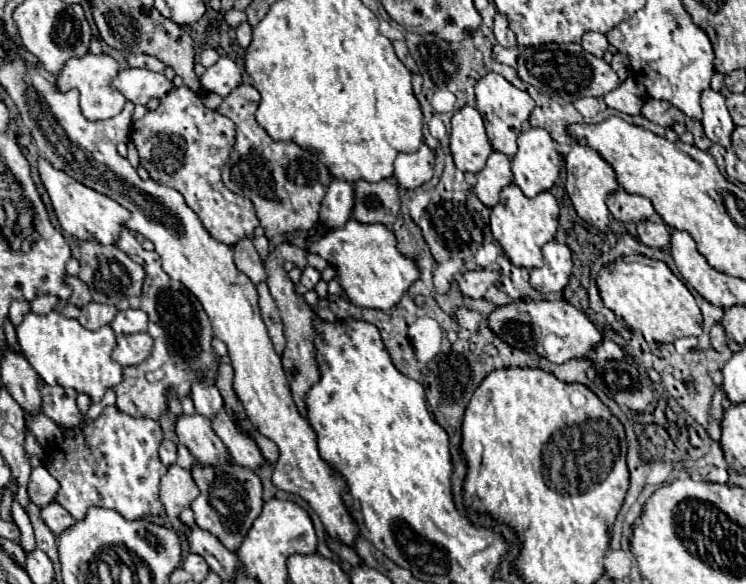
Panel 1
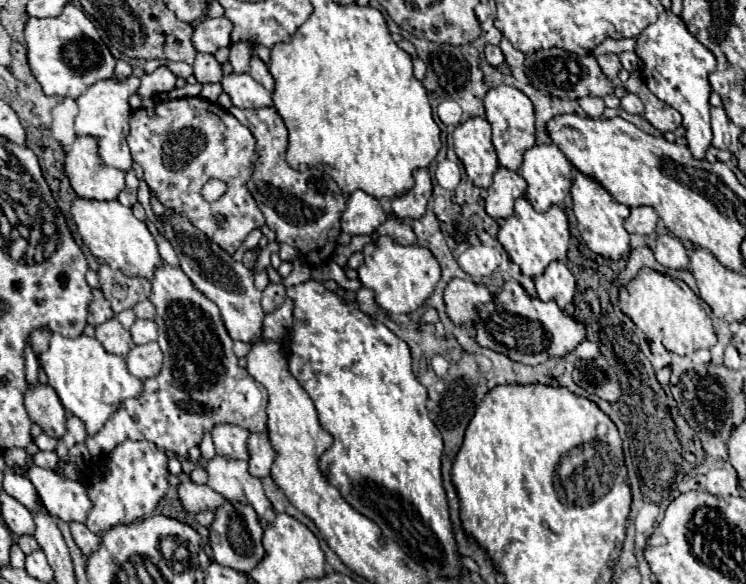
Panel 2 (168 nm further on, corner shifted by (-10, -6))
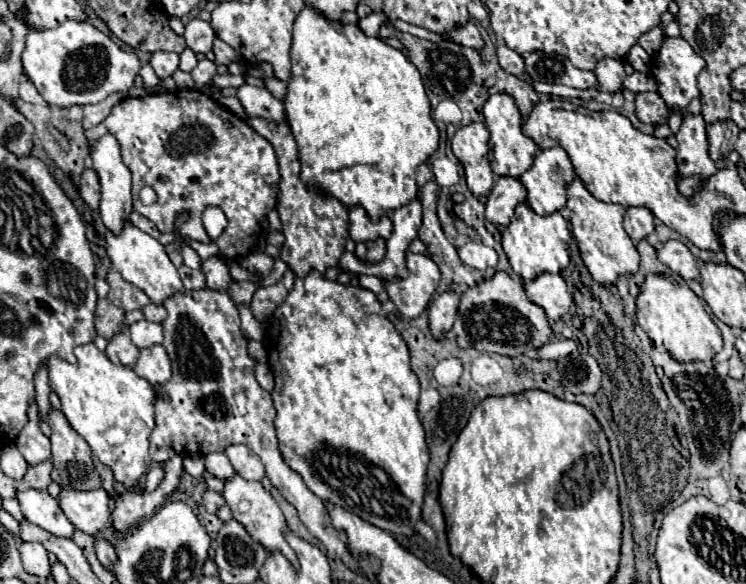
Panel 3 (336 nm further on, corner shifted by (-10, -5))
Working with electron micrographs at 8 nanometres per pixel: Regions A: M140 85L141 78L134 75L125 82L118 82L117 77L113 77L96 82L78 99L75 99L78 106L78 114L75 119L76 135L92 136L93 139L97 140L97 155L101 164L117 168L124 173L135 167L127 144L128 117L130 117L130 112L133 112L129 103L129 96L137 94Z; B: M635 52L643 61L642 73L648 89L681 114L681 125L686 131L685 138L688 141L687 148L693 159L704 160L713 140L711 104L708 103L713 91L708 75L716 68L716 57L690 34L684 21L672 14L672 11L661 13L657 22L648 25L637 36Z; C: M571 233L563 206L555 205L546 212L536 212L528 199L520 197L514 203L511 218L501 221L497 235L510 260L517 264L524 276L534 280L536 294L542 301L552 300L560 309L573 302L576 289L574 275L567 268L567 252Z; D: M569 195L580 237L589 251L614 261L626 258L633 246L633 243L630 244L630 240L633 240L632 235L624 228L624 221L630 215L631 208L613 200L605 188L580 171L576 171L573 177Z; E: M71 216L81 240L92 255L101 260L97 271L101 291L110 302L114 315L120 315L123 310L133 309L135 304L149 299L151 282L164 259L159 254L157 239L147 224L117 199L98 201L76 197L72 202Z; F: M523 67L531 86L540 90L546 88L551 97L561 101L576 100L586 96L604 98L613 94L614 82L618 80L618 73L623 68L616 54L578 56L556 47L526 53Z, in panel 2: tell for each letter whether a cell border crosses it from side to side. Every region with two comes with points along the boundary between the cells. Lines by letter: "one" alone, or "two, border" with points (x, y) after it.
A: one
B: one
C: two, border (565, 262), (563, 260), (553, 261), (533, 279)
D: one
E: two, border (101, 261), (105, 261), (111, 267), (119, 269), (126, 275), (138, 276), (150, 283)
F: two, border (595, 57), (600, 70), (613, 82)

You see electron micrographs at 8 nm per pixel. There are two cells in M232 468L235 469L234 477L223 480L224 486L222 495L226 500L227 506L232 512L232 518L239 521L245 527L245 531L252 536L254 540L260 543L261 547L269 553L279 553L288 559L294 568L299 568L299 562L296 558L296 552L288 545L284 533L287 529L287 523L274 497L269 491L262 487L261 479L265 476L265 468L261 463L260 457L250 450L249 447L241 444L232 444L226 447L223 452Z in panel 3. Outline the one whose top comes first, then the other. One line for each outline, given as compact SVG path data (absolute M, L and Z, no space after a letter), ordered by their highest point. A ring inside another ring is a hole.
M232 444L232 446L226 447L223 453L230 460L232 468L235 469L235 474L242 476L244 479L261 481L265 476L265 468L260 457L249 447Z
M234 474L234 477L223 480L224 486L222 495L226 500L227 506L232 512L232 518L239 521L245 527L245 531L252 536L254 540L260 543L261 547L269 553L279 553L288 559L294 568L299 568L299 562L296 558L296 552L288 545L284 533L287 529L287 523L274 497L269 491L262 487L261 481L248 481L242 476Z

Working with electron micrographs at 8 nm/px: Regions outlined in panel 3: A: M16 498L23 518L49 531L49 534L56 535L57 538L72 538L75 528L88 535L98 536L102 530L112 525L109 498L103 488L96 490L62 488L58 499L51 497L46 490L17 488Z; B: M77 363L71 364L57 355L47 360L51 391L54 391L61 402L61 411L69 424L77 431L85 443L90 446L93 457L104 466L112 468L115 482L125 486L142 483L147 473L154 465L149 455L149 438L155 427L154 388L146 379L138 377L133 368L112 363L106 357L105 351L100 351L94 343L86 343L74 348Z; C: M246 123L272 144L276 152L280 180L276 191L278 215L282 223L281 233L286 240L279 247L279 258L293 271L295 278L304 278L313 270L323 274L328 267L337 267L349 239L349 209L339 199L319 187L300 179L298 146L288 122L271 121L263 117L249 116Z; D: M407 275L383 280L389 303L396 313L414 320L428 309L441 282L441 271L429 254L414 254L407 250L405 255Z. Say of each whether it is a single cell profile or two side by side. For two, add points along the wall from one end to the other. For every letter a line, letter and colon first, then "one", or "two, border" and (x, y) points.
A: two, border (56, 499), (57, 506), (61, 512), (75, 527)
B: one
C: one
D: one

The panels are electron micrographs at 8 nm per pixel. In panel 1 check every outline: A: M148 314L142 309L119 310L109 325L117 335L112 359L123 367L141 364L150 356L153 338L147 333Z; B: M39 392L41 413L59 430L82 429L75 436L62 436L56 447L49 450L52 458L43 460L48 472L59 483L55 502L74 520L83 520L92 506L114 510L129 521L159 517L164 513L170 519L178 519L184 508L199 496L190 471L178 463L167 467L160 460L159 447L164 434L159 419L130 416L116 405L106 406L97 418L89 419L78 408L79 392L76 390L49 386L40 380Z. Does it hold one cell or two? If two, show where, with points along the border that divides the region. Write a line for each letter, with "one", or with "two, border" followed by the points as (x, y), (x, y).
A: two, border (146, 333), (120, 333), (117, 335)
B: two, border (167, 467), (158, 486), (159, 500), (165, 512)

